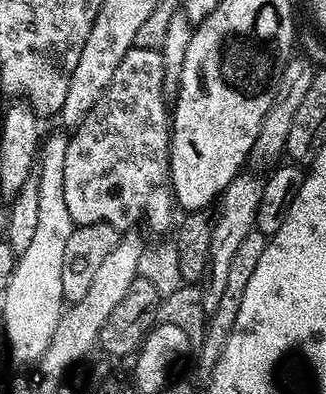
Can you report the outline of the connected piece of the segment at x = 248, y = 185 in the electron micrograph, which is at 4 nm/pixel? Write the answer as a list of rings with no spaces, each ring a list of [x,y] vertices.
[[[240,171],[225,187],[225,191],[218,198],[217,227],[213,227],[213,247],[209,247],[209,263],[207,264],[207,276],[202,286],[204,311],[210,315],[217,311],[217,303],[221,303],[221,294],[225,292],[225,283],[229,283],[229,262],[233,260],[233,254],[237,246],[245,240],[245,235],[255,228],[257,219],[257,207],[261,203],[261,191],[263,190],[264,178],[255,173]]]

